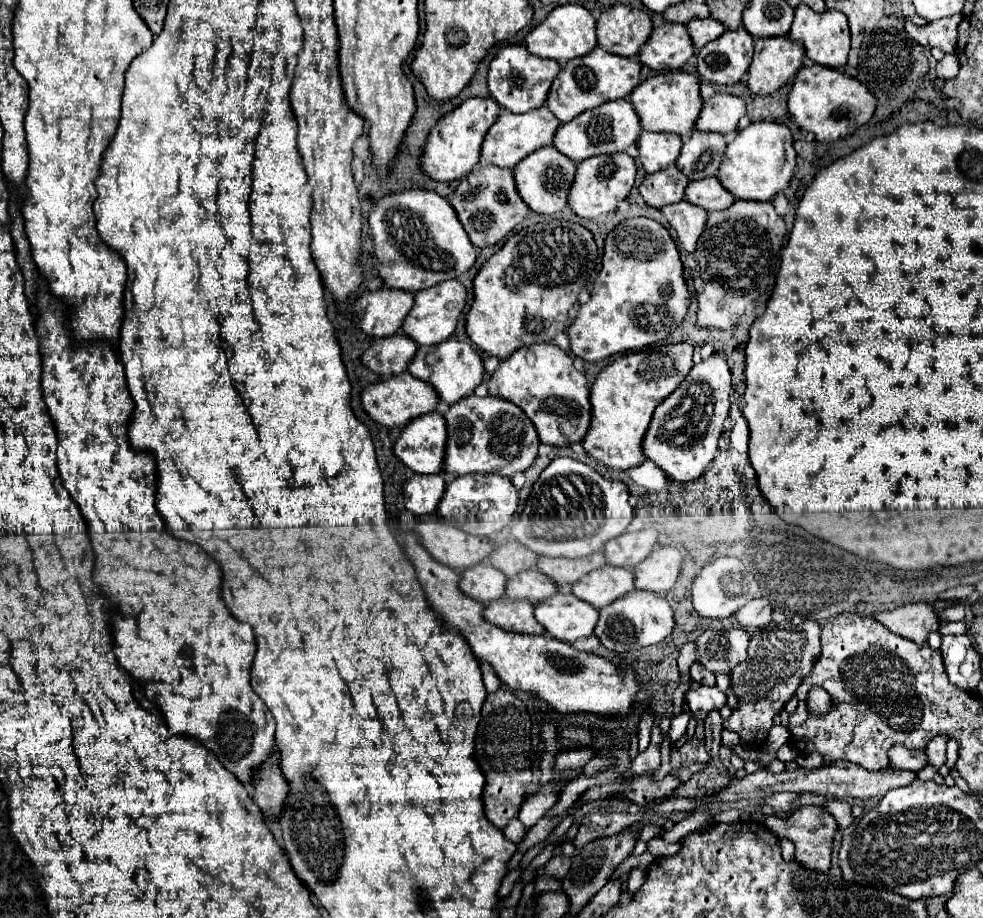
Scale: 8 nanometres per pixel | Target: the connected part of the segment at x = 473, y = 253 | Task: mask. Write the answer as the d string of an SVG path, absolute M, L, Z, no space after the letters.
M415 188L385 196L369 214L369 226L379 260L375 268L387 288L419 292L457 278L477 260L477 248L457 220L453 206L437 192Z

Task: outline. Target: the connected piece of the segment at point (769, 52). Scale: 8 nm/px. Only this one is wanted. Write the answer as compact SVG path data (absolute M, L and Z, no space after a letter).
M787 36L755 40L755 56L749 66L747 86L753 94L767 96L777 92L803 66L805 48Z

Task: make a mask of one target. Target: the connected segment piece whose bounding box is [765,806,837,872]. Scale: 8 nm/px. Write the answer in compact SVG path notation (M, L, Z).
M801 806L791 816L777 818L769 816L765 818L765 826L775 832L779 838L789 838L795 842L795 860L799 860L805 868L827 872L831 866L831 850L833 850L833 838L837 832L837 820L831 816L831 812L823 810L821 806Z

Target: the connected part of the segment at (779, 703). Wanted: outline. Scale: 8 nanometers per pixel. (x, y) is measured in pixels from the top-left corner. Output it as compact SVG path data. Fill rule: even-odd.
M813 618L793 624L791 620L771 624L751 636L749 656L735 672L731 672L733 692L739 698L739 708L733 710L731 718L723 722L725 728L737 732L741 742L761 744L773 726L773 716L795 696L795 690L809 676L821 654L821 624Z

